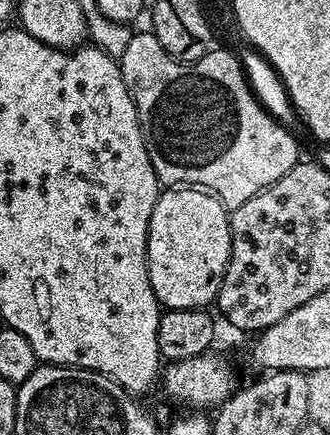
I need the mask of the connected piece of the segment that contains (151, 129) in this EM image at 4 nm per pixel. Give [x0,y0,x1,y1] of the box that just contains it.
[120,33,299,209]

